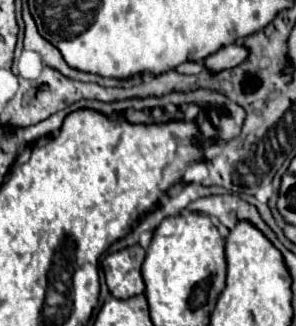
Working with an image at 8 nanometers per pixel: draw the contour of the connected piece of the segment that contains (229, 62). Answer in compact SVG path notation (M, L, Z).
M224 46L216 54L206 58L206 68L208 70L224 70L224 68L234 68L240 62L244 62L248 56L248 50L244 46Z

